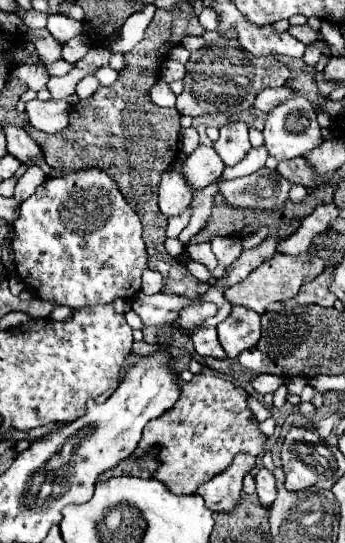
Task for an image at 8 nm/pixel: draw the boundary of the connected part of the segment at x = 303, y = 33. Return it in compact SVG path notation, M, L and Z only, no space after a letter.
M305 24L305 26L291 26L291 28L289 28L289 34L291 34L293 38L301 40L301 42L303 42L303 44L307 44L307 46L321 38L321 32L317 32L317 30L309 28L307 24Z

